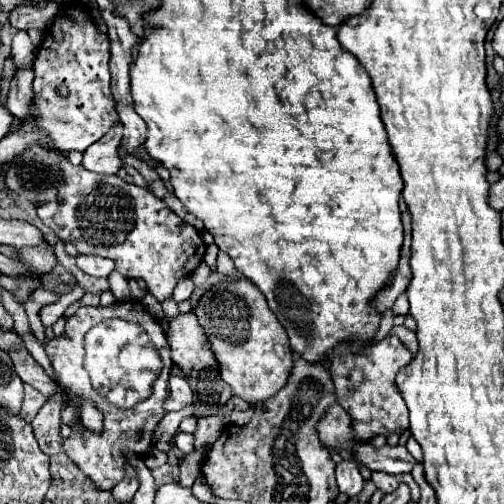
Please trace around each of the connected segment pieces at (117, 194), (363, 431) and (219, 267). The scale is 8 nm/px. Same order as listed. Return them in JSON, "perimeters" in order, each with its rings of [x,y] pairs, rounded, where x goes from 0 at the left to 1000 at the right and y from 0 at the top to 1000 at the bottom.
{"perimeters":[[[[123,308],[119,331],[111,395],[75,411],[83,442],[127,482],[147,482],[159,502],[214,510],[226,518],[226,538],[286,554],[310,597],[341,589],[353,554],[381,542],[405,510],[409,486],[397,462],[286,371],[250,363],[234,347],[194,347],[147,331],[131,308]]],[[[782,665],[738,681],[714,700],[698,700],[690,685],[675,685],[671,696],[663,696],[655,716],[655,744],[671,776],[671,800],[698,827],[698,855],[710,875],[734,875],[746,863],[794,863],[810,851],[806,800],[798,796],[798,784],[782,764],[782,748],[813,716],[817,700]]],[[[433,498],[433,510],[429,510],[429,538],[444,542],[444,546],[460,546],[468,538],[460,514],[452,506],[444,506],[440,498]]]]}

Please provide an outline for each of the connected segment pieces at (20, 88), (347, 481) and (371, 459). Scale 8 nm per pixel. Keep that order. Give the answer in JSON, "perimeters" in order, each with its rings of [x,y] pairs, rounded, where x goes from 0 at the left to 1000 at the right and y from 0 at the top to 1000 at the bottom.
{"perimeters":[[[[36,137],[24,165],[20,165],[20,188],[16,188],[16,220],[32,228],[44,240],[56,240],[67,228],[67,181],[63,181],[63,137]]],[[[702,911],[698,915],[675,915],[667,923],[667,954],[671,954],[675,978],[687,978],[694,986],[710,982],[722,966],[722,950],[710,938],[710,919]]],[[[710,879],[698,899],[702,911],[722,919],[734,935],[758,935],[770,942],[806,942],[825,923],[825,911],[798,883],[762,883],[758,891],[746,891],[734,879]]]]}

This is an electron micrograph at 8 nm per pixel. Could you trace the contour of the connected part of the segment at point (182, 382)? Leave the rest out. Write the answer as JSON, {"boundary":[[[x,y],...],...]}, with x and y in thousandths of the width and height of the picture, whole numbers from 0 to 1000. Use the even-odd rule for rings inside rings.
{"boundary":[[[357,744],[337,748],[337,768],[333,768],[333,792],[329,792],[329,815],[357,815],[369,804],[385,796],[385,780],[373,764],[373,756]]]}

